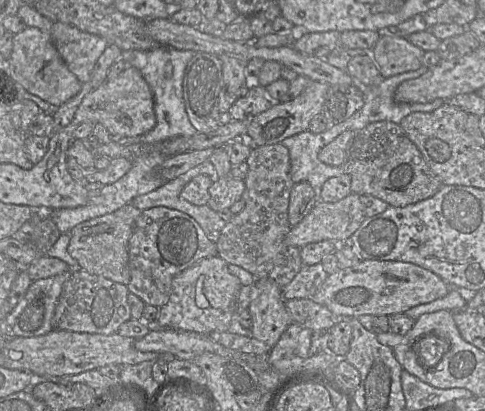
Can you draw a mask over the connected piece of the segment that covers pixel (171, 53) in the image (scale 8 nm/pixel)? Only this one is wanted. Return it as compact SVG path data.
M159 46L150 51L133 50L125 53L127 66L136 67L148 83L154 98L156 125L149 132L135 137L112 138L117 143L160 143L176 136L192 136L198 131L191 124L183 98L183 79L189 61L196 51Z

